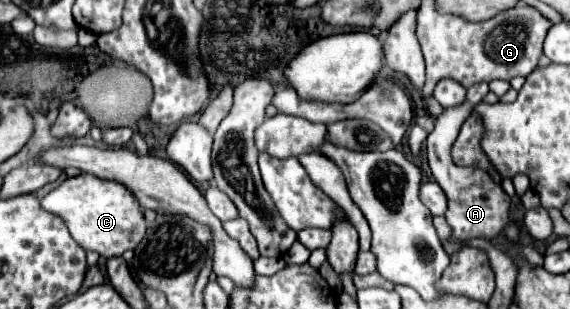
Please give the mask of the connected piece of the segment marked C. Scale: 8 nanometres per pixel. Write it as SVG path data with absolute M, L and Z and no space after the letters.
M94 175L66 177L56 189L52 189L42 201L42 209L64 219L70 235L84 251L96 251L100 257L120 257L124 251L134 249L144 233L146 221L134 195L122 185Z

